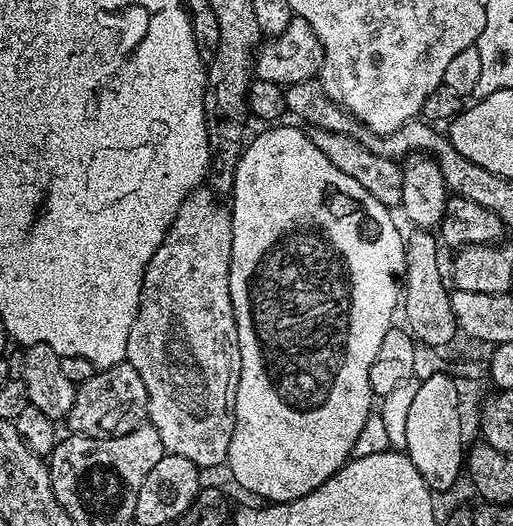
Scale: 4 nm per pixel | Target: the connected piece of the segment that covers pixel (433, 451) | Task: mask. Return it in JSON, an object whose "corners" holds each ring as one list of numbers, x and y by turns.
{"corners":[[442,372,422,377,418,391,407,413,406,448,411,464,419,468,419,476,434,492,449,490,463,472,463,446,461,450,461,398,457,395,458,383]]}

